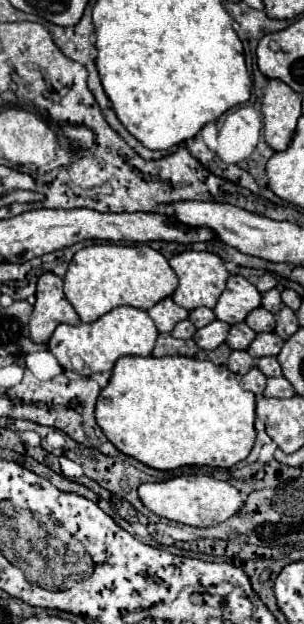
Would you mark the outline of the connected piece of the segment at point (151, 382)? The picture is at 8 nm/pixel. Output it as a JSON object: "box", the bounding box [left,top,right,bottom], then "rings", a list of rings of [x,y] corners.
{"box":[95,357,255,471],"rings":[[[121,357],[117,359],[115,367],[113,367],[113,373],[111,373],[111,379],[107,383],[105,389],[101,389],[99,397],[97,397],[97,405],[95,405],[95,419],[101,427],[101,431],[105,433],[105,437],[125,455],[141,461],[143,465],[147,467],[153,467],[153,469],[159,469],[159,471],[169,471],[169,469],[177,469],[183,466],[203,466],[207,467],[233,467],[233,465],[243,461],[253,443],[255,443],[255,427],[253,427],[253,421],[255,421],[255,395],[245,391],[239,377],[235,373],[229,373],[229,369],[225,365],[215,365],[211,361],[199,361],[195,357]]]}

